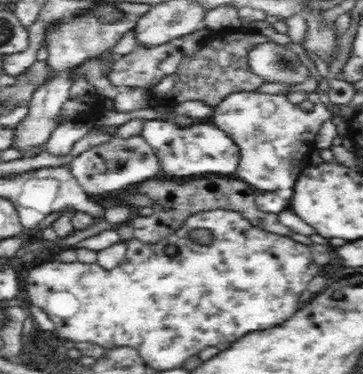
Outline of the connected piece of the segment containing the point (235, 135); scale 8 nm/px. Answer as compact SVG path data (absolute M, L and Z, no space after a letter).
M235 89L213 106L209 121L224 130L240 150L234 176L256 190L262 190L262 193L290 190L302 168L308 166L308 154L312 153L312 146L316 146L316 136L331 116L330 110L322 102L313 107L314 110L306 111L291 101L287 94Z

